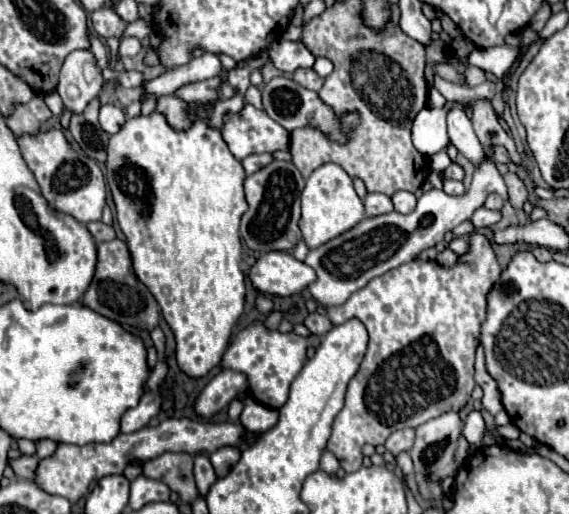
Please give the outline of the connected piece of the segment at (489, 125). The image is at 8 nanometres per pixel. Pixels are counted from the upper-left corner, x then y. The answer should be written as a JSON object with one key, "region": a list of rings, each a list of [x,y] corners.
{"region":[[[471,101],[473,105],[473,127],[475,127],[475,135],[481,141],[481,145],[485,147],[493,147],[493,145],[503,145],[507,147],[507,151],[511,153],[513,161],[519,163],[519,155],[515,151],[515,143],[513,139],[507,135],[507,131],[501,127],[491,101]]]}

